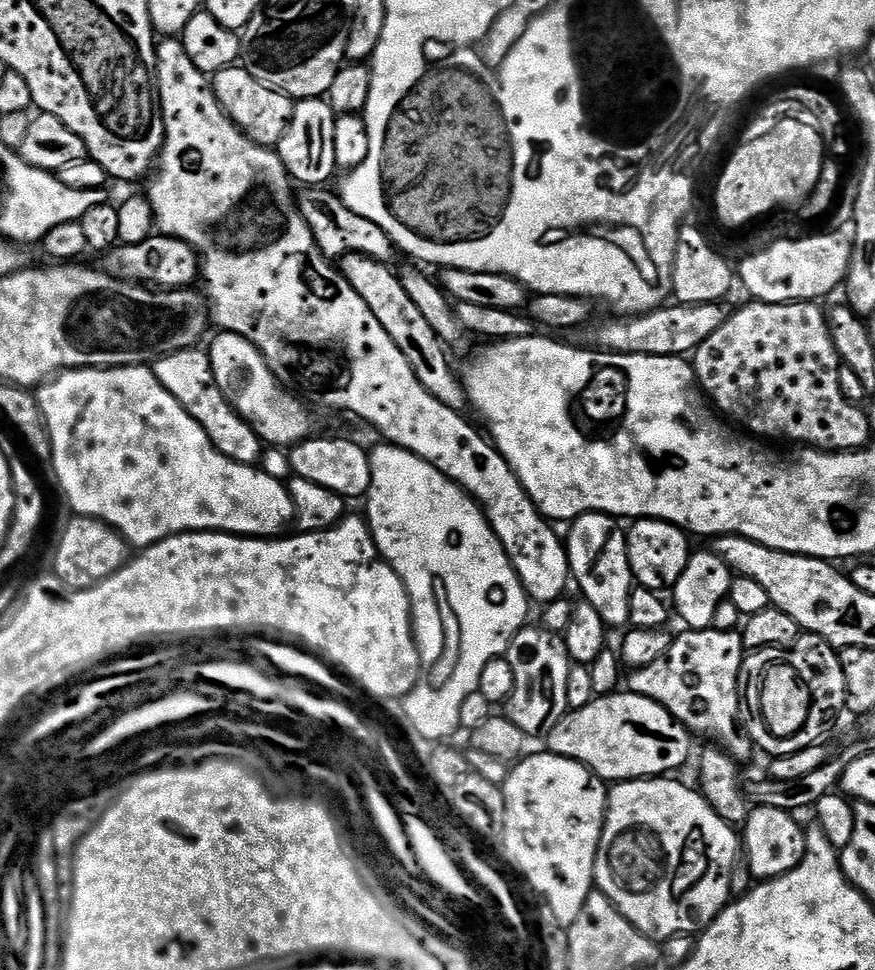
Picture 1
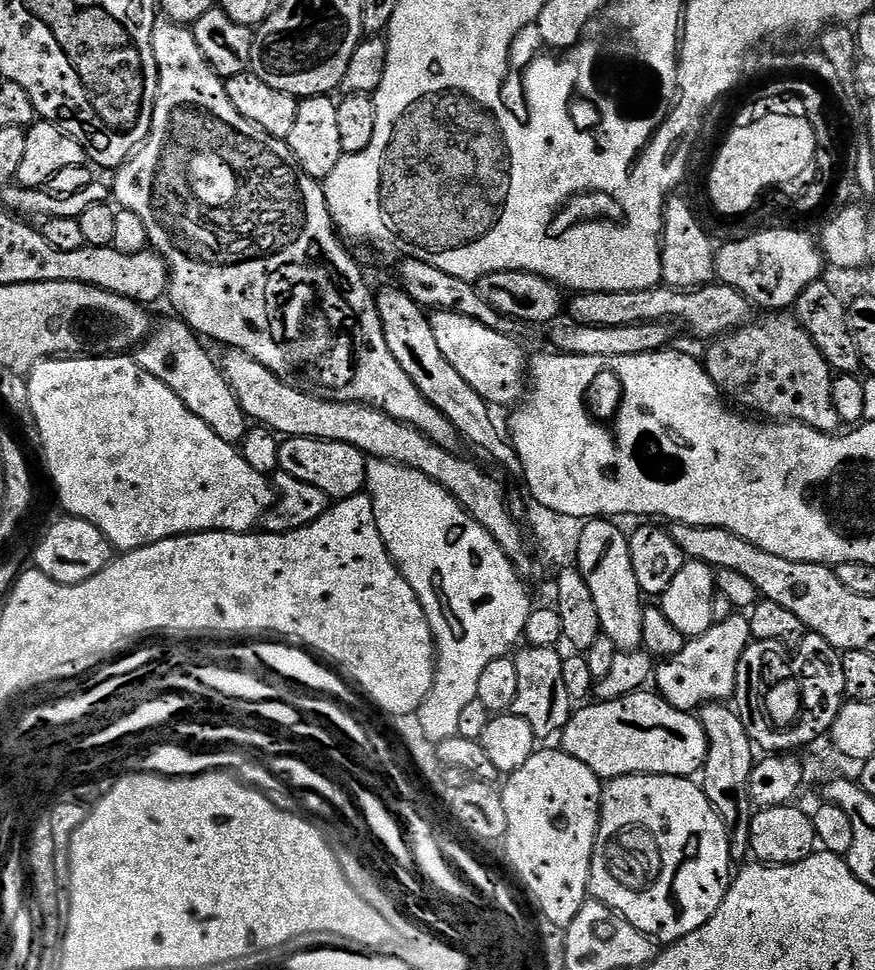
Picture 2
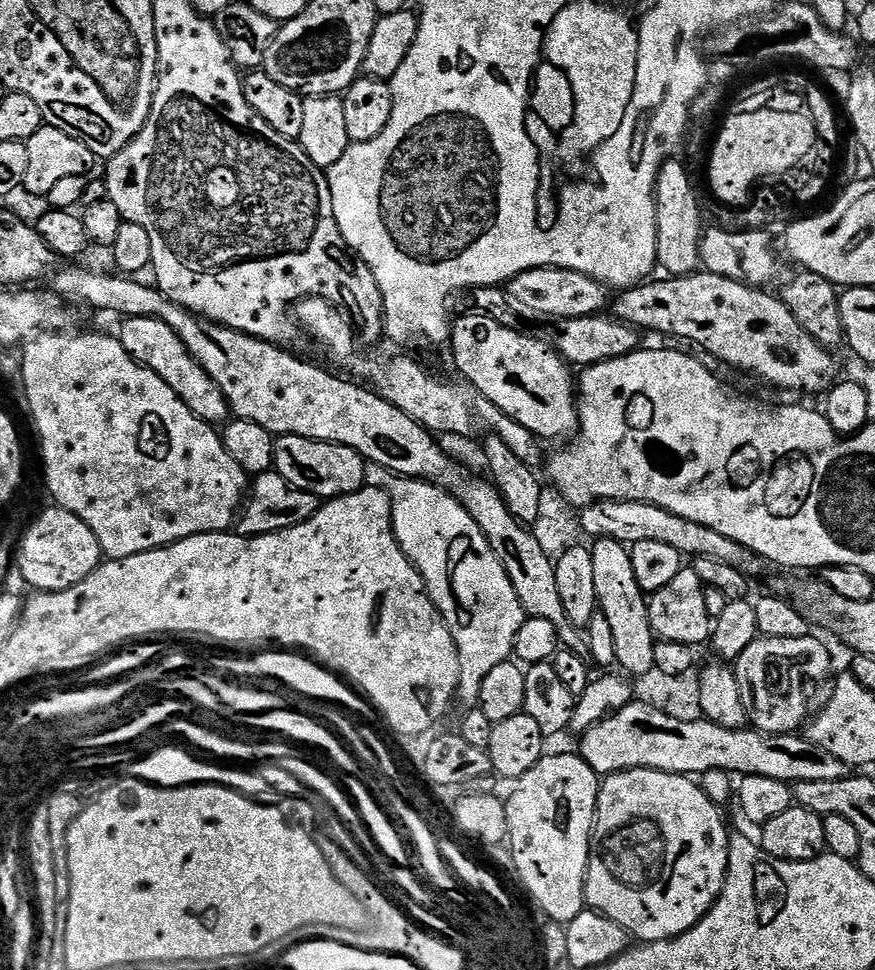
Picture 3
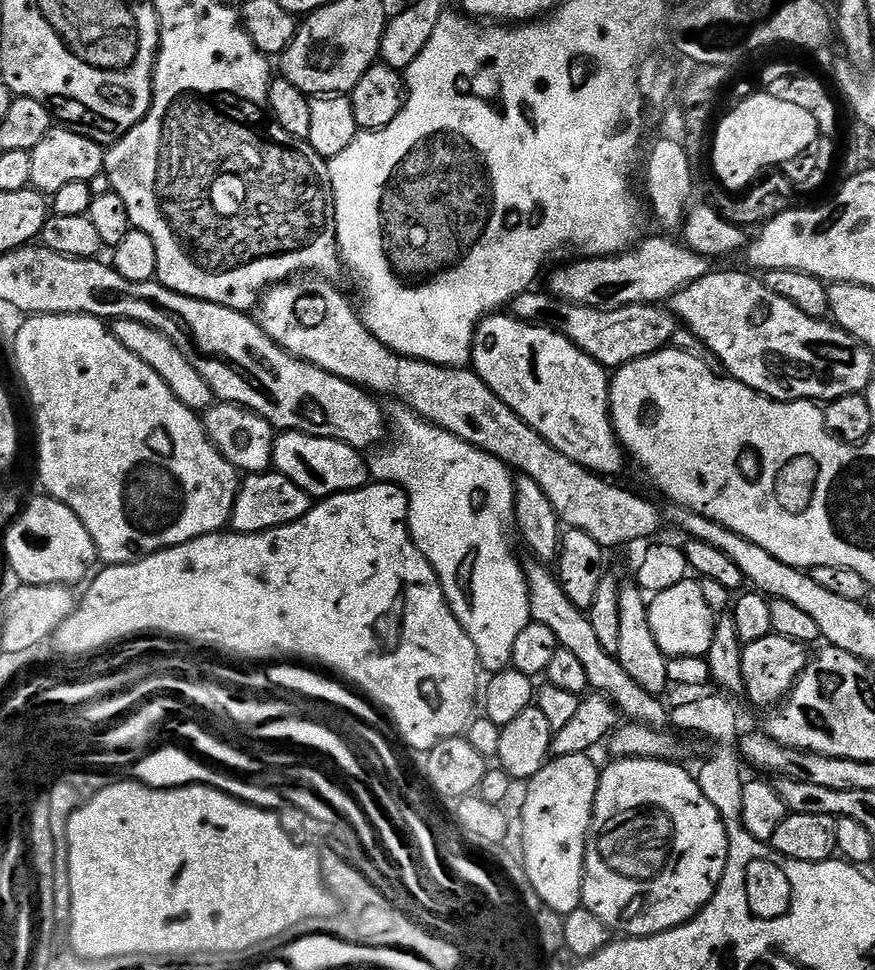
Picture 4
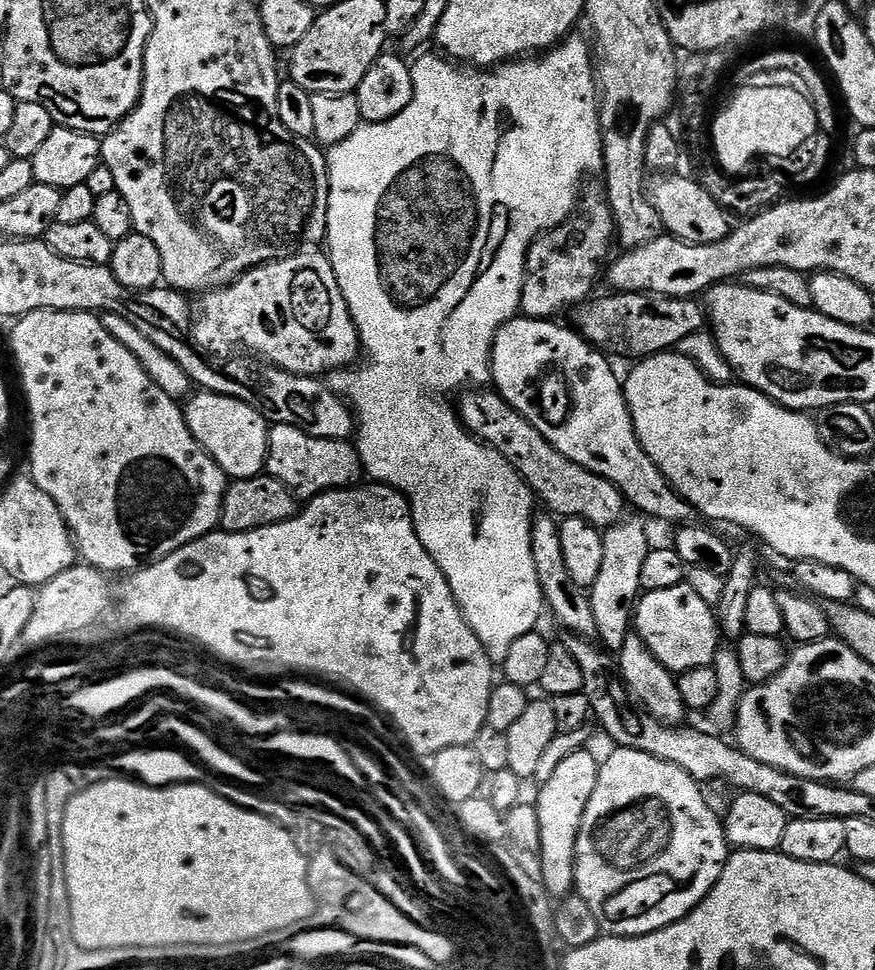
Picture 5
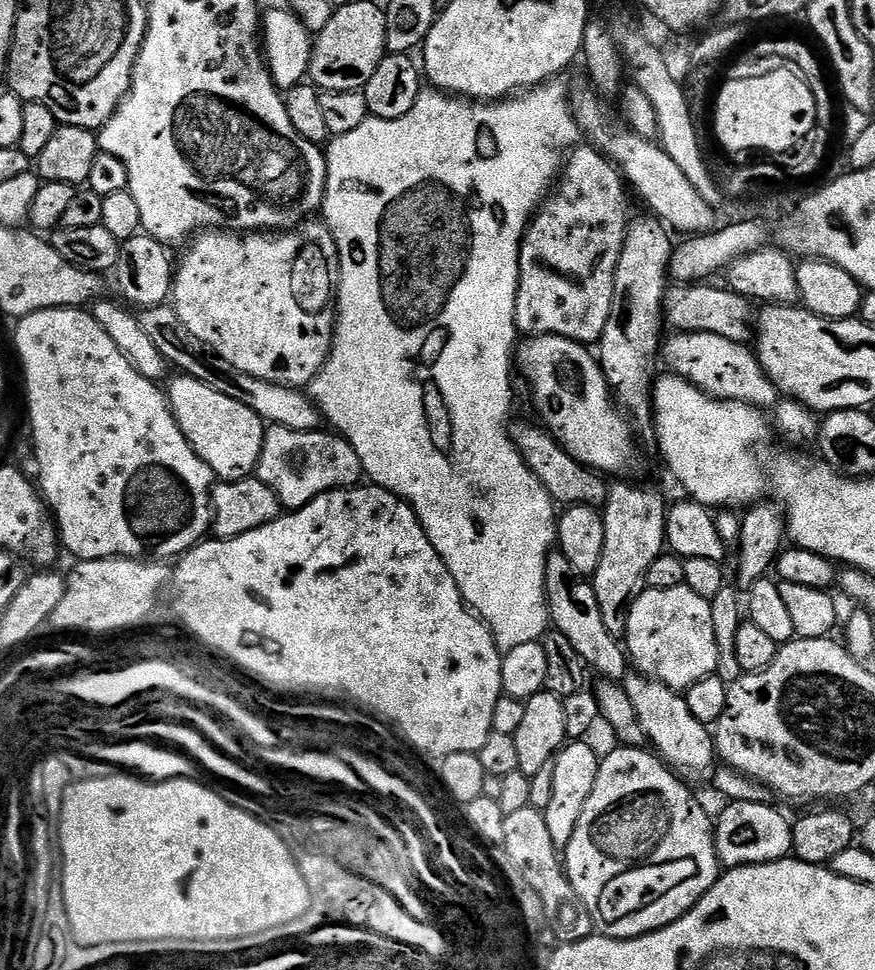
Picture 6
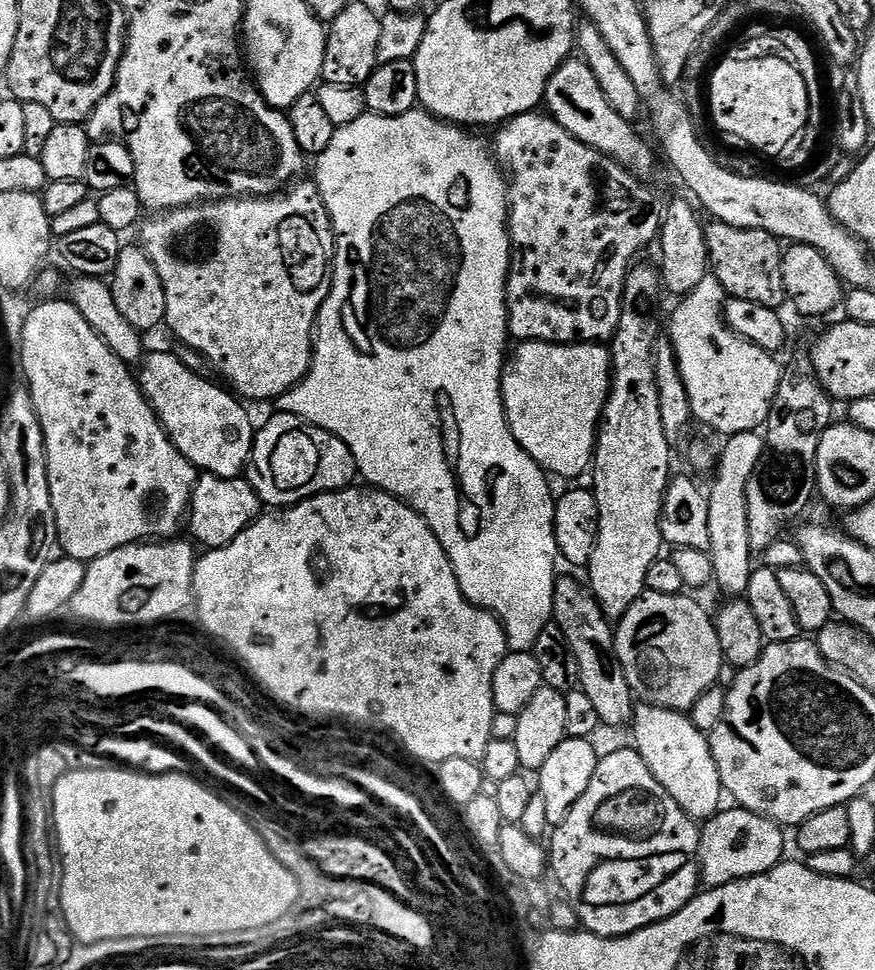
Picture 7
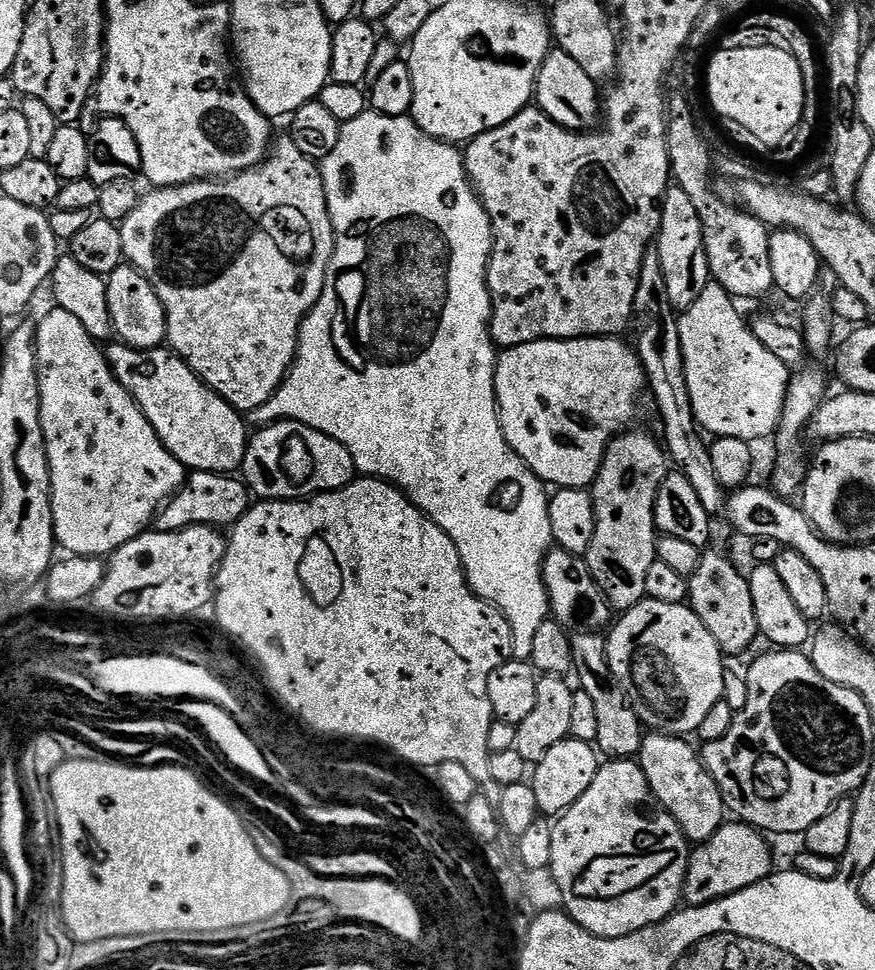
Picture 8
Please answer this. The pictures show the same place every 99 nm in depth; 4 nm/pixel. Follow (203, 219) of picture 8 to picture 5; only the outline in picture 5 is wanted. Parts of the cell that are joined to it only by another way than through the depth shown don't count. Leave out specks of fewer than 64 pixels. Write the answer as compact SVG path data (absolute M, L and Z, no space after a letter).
M301 250L284 260L259 264L257 268L242 273L231 284L203 293L201 300L204 301L200 308L198 304L198 315L194 320L194 339L197 348L209 353L228 352L241 344L244 347L241 349L255 354L275 368L317 378L347 369L361 359L360 335L338 286L334 266L323 251Z

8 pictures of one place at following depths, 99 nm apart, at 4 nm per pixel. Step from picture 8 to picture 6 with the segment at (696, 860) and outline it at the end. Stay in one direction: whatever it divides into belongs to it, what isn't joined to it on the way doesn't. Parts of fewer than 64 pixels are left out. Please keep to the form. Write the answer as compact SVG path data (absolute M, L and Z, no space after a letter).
M733 800L725 803L724 809L720 812L720 817L717 815L714 820L714 835L716 837L716 855L719 856L721 865L728 868L743 868L745 864L769 864L775 860L783 860L792 852L792 824L787 820L782 813L776 808L771 808L771 803L765 802L759 804L758 802L742 802L741 800Z

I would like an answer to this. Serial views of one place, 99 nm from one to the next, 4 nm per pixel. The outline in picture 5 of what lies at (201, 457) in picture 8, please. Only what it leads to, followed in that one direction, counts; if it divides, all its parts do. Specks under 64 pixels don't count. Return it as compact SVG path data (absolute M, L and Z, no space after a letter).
M207 390L197 391L183 405L190 434L214 458L214 462L232 480L245 480L261 475L268 462L269 421L254 406L238 398L223 396Z

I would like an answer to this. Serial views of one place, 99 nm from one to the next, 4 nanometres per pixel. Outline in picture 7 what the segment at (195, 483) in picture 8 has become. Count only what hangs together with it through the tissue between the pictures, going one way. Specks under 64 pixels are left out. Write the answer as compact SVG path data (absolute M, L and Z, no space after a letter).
M205 472L196 477L196 485L192 491L192 506L186 517L186 532L188 528L187 535L201 549L221 548L234 542L234 538L238 538L238 534L242 534L242 530L250 527L261 515L260 495L248 479L240 476L222 478Z

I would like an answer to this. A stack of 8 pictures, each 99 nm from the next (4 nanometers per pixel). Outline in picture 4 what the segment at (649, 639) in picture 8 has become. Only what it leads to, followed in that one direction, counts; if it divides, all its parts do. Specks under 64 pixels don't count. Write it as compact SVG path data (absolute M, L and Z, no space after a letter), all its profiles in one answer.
M695 579L683 580L678 582L678 586L670 586L670 590L655 593L648 605L648 617L650 630L654 630L654 642L658 642L665 656L707 657L710 641L714 639L717 617L710 606L706 606L706 598Z

